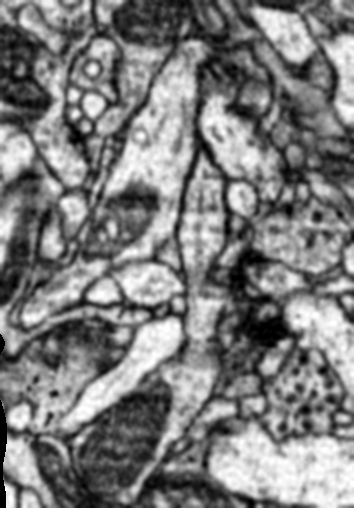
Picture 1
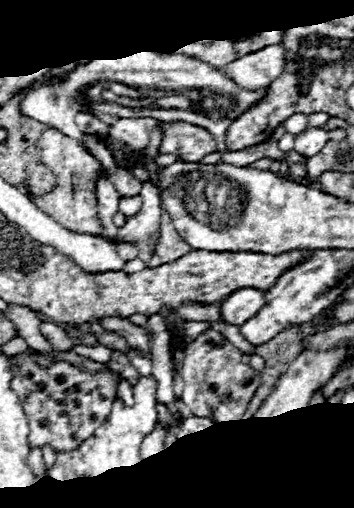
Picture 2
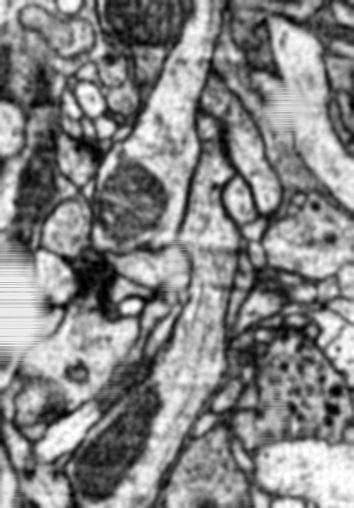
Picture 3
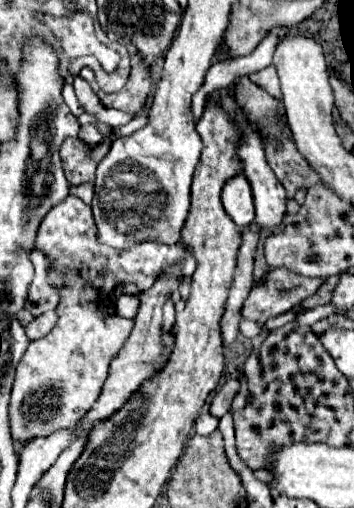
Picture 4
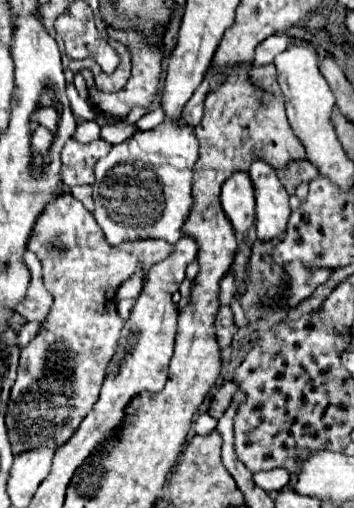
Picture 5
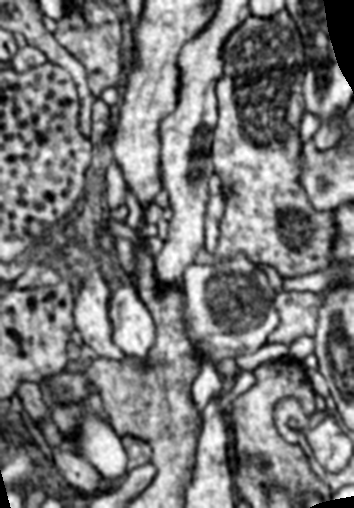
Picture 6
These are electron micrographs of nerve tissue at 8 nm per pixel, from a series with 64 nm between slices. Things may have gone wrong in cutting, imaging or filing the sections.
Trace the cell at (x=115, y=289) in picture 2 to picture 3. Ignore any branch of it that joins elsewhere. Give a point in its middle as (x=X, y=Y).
(x=117, y=476)

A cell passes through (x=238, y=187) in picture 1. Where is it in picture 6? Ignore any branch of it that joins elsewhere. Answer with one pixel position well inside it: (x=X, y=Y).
(x=133, y=330)

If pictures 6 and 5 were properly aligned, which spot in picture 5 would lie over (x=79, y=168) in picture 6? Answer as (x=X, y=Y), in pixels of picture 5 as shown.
(x=249, y=362)

